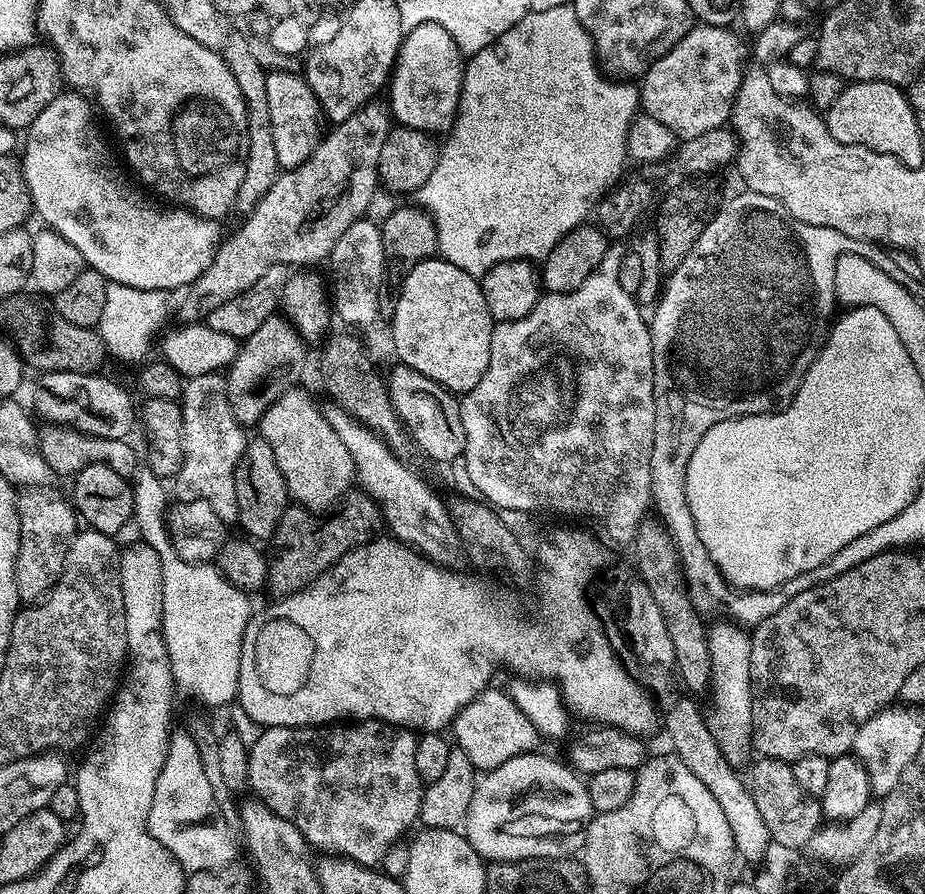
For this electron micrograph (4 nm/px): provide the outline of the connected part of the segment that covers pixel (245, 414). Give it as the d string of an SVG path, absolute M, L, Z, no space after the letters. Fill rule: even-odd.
M273 314L248 336L226 372L227 401L231 413L242 426L259 423L266 409L288 388L293 387L306 364L306 344L283 315Z

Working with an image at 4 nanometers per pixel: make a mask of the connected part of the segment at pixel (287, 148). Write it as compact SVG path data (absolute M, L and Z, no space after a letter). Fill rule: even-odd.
M268 72L266 76L267 105L270 108L270 130L279 167L294 169L307 162L322 139L322 113L311 86L296 72Z

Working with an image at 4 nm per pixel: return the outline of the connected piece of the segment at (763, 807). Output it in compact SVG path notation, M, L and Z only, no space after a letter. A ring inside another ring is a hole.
M769 756L757 759L757 761L756 765L754 765L755 763L751 765L751 768L753 768L750 791L755 804L758 805L758 811L762 813L762 819L766 822L766 830L770 830L773 845L779 846L781 849L801 848L822 827L822 809L819 799L806 794L806 790L802 790L802 786L798 786L798 782L794 779L794 770L789 761L775 760Z

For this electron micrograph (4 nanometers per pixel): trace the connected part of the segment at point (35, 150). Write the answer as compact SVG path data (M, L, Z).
M76 90L61 91L26 129L28 141L22 144L22 167L35 215L40 215L47 227L66 238L70 246L78 246L78 254L82 254L85 265L101 272L105 280L113 284L167 293L171 293L172 288L188 288L211 266L216 249L222 243L221 221L207 220L179 206L159 208L144 200L143 194L135 188L137 185L127 184L108 161L108 148L99 130L92 125L93 105L90 100L88 105L87 99L87 95Z

